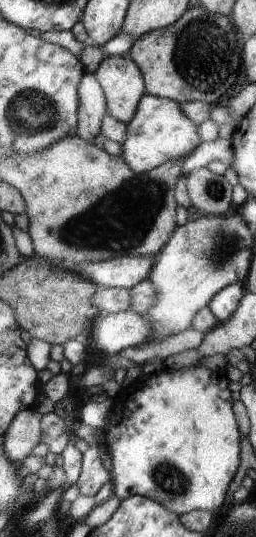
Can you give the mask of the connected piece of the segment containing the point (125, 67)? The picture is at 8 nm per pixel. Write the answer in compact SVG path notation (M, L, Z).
M127 56L106 57L95 70L95 79L101 84L105 99L107 113L121 123L127 125L135 112L142 97L146 95L145 78L135 62Z

